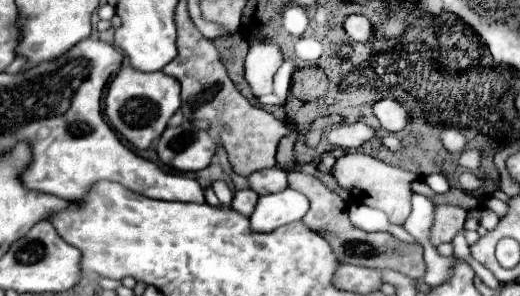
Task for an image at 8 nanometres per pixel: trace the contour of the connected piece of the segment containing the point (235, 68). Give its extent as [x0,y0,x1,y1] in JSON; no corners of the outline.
[216,33,257,104]

